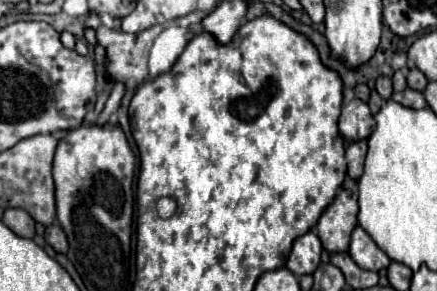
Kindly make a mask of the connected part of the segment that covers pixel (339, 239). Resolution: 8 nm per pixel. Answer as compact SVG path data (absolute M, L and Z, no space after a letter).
M343 189L317 221L317 235L329 253L345 253L349 249L351 231L357 227L357 197Z

